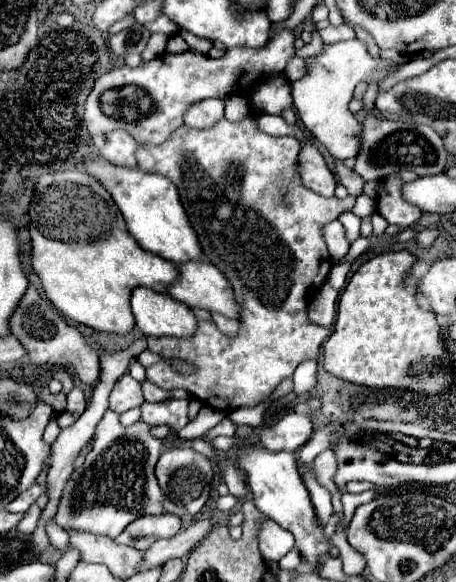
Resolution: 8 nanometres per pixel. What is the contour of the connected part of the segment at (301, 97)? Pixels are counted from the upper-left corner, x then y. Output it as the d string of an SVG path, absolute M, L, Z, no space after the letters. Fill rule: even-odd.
M354 38L354 40L324 44L320 54L306 58L306 64L308 64L306 74L300 80L290 82L294 108L300 120L320 140L320 144L326 146L326 150L334 160L354 158L356 150L360 148L360 122L348 108L352 100L352 92L360 82L366 84L380 82L390 68L398 68L402 62L394 62L388 58L374 58L370 56L366 44Z

